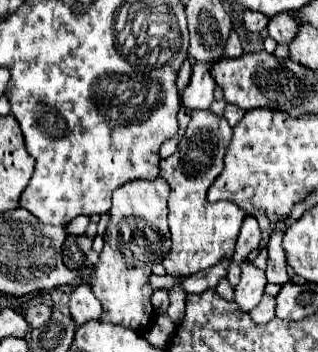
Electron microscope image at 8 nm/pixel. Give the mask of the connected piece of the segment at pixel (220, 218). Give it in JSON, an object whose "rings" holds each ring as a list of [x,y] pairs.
{"rings":[[[209,110],[195,112],[193,120],[179,142],[179,150],[159,162],[159,176],[171,186],[169,194],[169,230],[171,230],[171,250],[163,258],[163,266],[169,276],[193,276],[219,264],[223,258],[231,258],[235,252],[235,240],[239,234],[239,224],[245,218],[239,208],[231,202],[209,204],[205,194],[223,170],[223,154],[231,140],[231,126],[225,118],[217,118]]]}

